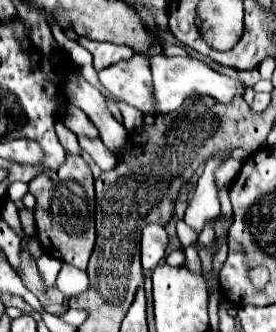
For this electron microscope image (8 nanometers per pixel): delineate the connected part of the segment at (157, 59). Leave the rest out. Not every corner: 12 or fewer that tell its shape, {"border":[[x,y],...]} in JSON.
{"border":[[152,55],[154,107],[166,115],[190,95],[230,103],[246,85],[196,57]]}

